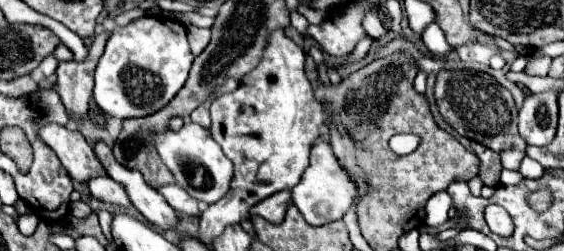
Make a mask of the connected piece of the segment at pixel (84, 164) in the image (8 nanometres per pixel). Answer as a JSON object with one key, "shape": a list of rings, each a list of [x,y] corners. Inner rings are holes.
{"shape":[[[49,123],[41,127],[39,137],[57,153],[71,179],[87,183],[91,175],[107,175],[107,169],[99,163],[93,147],[77,129]]]}

